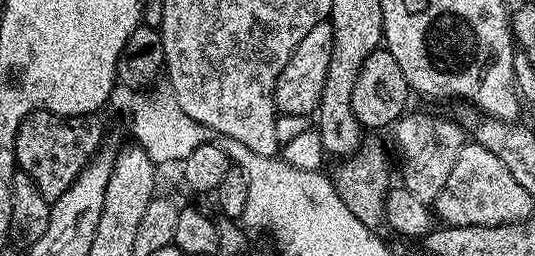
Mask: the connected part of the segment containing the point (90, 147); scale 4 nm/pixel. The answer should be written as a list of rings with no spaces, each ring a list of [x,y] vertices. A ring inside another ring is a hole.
[[[35,110],[22,120],[16,133],[16,164],[30,176],[30,180],[34,180],[34,184],[38,184],[42,196],[50,200],[62,196],[95,157],[105,141],[98,119],[96,116],[63,118],[61,114],[52,114],[48,110]]]

